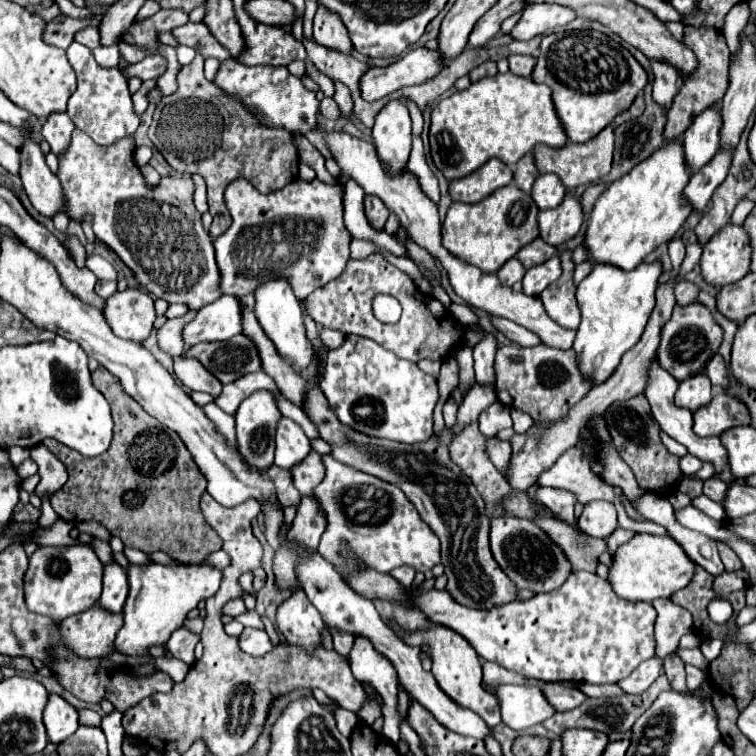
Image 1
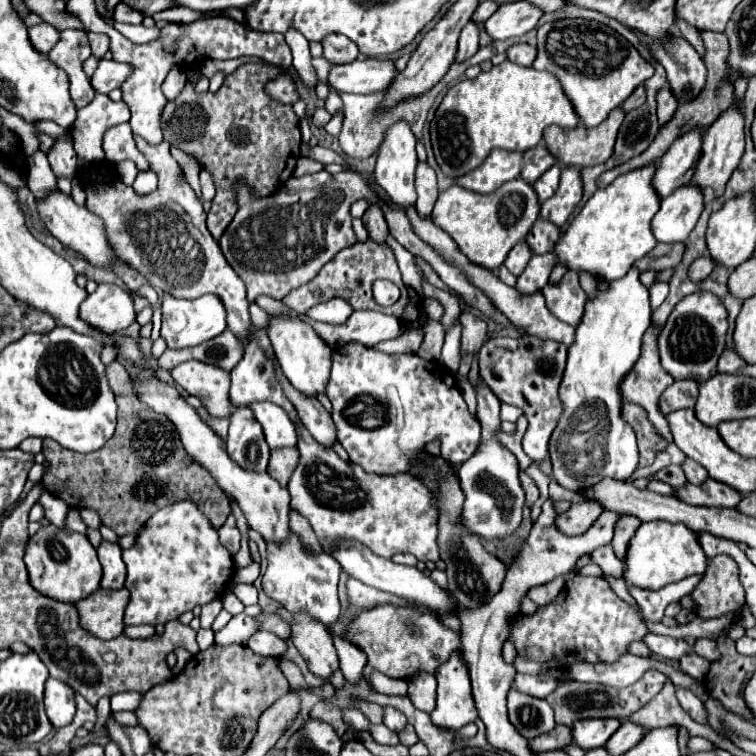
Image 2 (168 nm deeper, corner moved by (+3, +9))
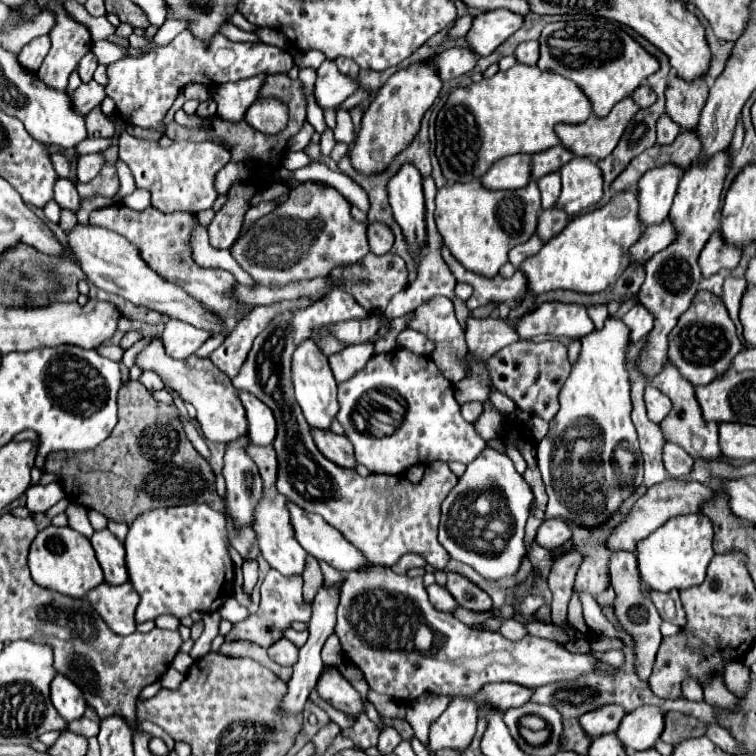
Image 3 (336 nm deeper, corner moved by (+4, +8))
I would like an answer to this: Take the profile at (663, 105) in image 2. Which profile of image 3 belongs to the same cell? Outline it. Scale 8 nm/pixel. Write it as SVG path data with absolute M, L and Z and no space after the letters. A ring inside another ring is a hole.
M661 116L661 120L657 122L657 144L673 144L679 132L679 126L669 116Z

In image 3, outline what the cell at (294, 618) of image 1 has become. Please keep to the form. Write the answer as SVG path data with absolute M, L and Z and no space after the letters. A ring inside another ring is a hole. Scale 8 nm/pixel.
M333 666L323 668L317 680L317 690L329 704L333 704L337 710L345 712L353 720L357 720L365 712L363 696Z

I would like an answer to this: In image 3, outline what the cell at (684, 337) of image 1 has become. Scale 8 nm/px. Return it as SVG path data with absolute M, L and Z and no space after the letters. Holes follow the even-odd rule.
M699 290L669 336L669 360L693 386L705 386L731 368L737 352L741 352L741 342L723 300L707 290Z

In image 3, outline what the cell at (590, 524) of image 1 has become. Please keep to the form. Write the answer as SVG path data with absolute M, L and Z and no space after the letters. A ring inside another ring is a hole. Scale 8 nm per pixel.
M551 518L551 520L545 520L545 522L539 526L537 536L535 536L535 542L537 542L541 548L553 552L555 548L559 548L559 544L567 542L569 536L571 536L569 526L567 526L561 518Z

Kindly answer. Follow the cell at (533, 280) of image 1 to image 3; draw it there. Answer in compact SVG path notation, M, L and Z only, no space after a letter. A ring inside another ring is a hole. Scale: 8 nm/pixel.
M443 246L441 252L451 272L455 274L457 282L467 282L473 286L473 296L467 300L469 310L485 306L489 304L489 300L495 300L497 304L507 302L511 308L517 308L515 300L521 298L527 290L527 280L519 270L511 278L501 278L499 274L493 278L487 278L487 276L465 270L446 246Z

